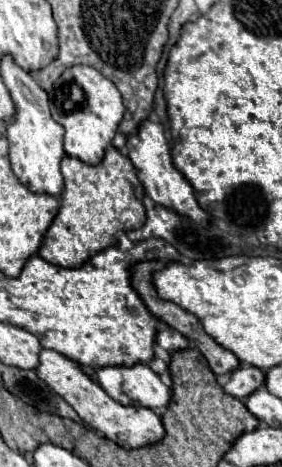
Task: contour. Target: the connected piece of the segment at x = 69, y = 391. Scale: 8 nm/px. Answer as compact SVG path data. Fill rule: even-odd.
M43 349L39 355L39 367L35 371L55 393L63 395L63 399L67 399L67 403L71 403L71 407L75 407L79 417L87 425L91 425L91 429L95 429L109 441L121 445L123 449L139 449L139 447L155 445L165 437L165 427L161 423L161 417L157 417L151 409L145 409L145 407L119 405L101 389L99 383L95 383L91 377L87 377L81 371L81 367L75 361L67 359L65 355L51 351L51 349Z

